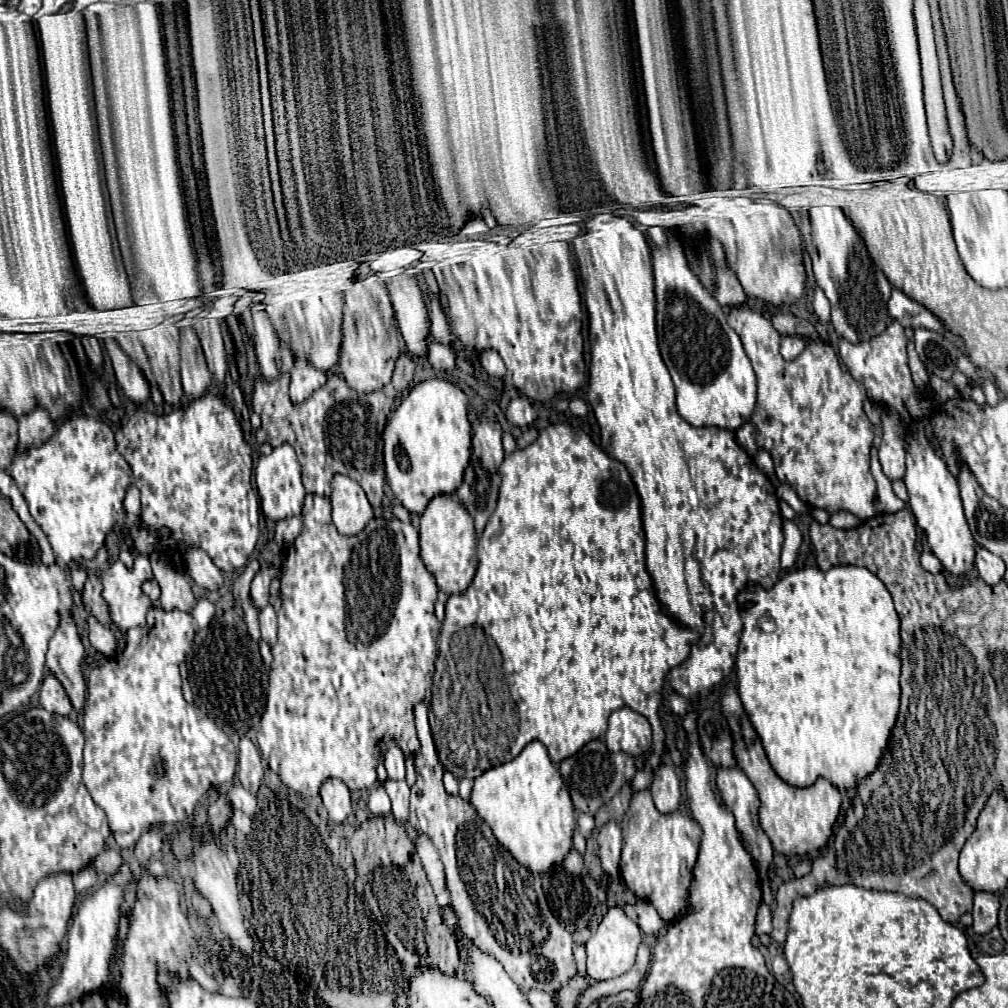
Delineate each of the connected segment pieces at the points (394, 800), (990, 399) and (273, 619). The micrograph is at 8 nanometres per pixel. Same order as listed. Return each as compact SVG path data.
M387 778L383 784L385 792L389 794L391 798L391 804L393 804L393 816L397 822L405 822L407 816L409 816L409 786L405 780L391 780Z
M990 378L985 379L985 386L983 388L983 392L986 396L986 402L994 407L999 402L999 395L998 395L998 389L996 388L994 382Z
M267 604L265 608L259 610L259 626L261 626L261 636L265 642L269 642L269 646L275 644L277 640L277 616L271 604Z

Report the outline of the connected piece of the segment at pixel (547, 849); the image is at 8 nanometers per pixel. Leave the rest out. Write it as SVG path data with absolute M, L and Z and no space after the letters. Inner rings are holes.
M527 744L509 764L483 772L473 786L471 806L489 824L499 844L533 874L545 874L551 866L561 864L571 850L575 812L569 790L561 774L551 764L543 744Z

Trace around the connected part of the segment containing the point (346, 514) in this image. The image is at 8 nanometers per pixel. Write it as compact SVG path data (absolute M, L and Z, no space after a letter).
M337 474L333 478L331 504L333 504L333 524L339 534L345 536L359 534L373 518L373 508L363 488L347 476Z

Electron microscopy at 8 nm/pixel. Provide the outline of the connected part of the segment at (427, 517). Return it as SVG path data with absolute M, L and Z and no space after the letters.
M437 494L425 512L421 514L419 524L419 542L421 542L421 558L429 572L433 572L437 584L447 594L463 592L475 572L477 572L477 532L469 510L455 498L455 494Z

